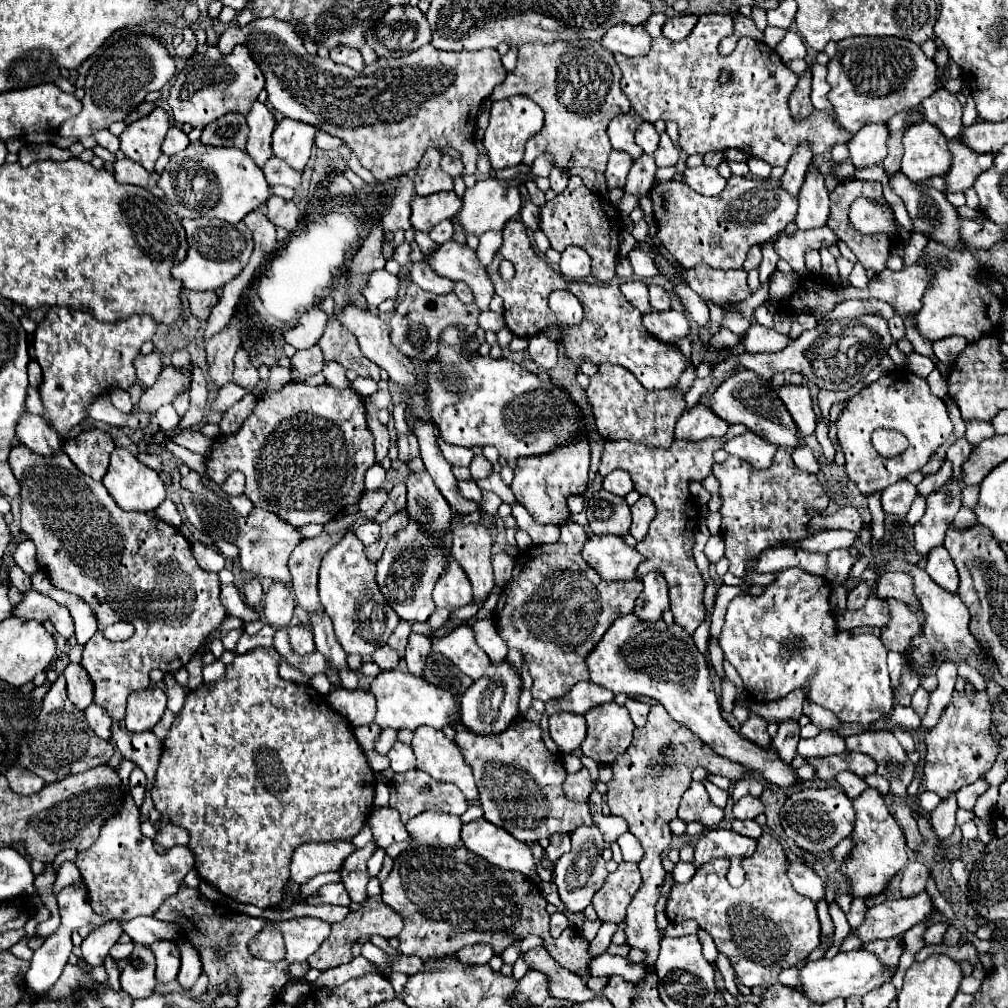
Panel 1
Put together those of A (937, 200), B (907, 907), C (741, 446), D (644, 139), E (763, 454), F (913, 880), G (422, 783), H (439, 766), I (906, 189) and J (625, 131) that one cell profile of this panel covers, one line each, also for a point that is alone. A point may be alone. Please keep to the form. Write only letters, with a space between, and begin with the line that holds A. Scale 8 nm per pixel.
A I
B
C E
D
F
G
H
J

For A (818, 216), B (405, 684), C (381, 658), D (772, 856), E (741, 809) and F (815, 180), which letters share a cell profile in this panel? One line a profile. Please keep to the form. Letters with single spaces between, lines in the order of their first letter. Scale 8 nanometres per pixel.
A F
B
C
D
E

